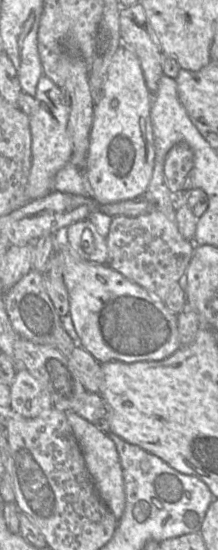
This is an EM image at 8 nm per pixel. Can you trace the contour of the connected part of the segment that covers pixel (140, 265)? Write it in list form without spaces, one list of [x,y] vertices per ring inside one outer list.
[[[155,156],[154,168],[143,198],[151,204],[151,210],[143,215],[112,218],[106,237],[108,256],[106,265],[150,294],[164,301],[173,284],[184,276],[191,260],[194,243],[182,237],[175,220],[175,205],[164,175],[165,159]]]

